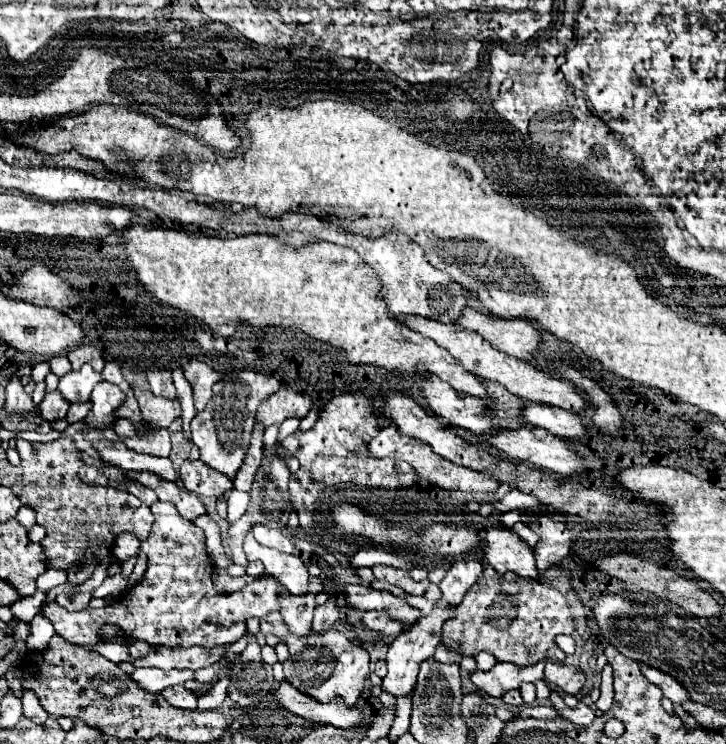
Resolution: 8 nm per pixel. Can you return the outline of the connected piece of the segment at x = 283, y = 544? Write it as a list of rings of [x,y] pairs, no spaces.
[[[257,524],[257,526],[253,526],[253,534],[255,534],[255,540],[261,542],[263,546],[273,546],[283,552],[295,552],[291,536],[283,534],[281,530],[267,530],[265,526]]]

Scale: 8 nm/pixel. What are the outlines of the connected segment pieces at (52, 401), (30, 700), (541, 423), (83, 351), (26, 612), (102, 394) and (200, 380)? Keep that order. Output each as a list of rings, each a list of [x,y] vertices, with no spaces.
[[[55,390],[43,398],[43,402],[39,404],[39,410],[41,410],[43,420],[55,422],[59,418],[65,418],[65,414],[69,410],[69,402]]]
[[[23,690],[23,698],[21,698],[21,700],[23,700],[23,714],[25,714],[29,720],[33,720],[33,722],[37,722],[37,724],[43,724],[43,722],[47,720],[49,714],[41,708],[35,692]]]
[[[527,400],[521,408],[521,418],[537,428],[543,428],[555,436],[579,438],[585,434],[585,422],[579,414],[571,414],[557,406],[547,406]]]
[[[79,346],[79,348],[71,350],[67,354],[67,358],[73,364],[73,370],[79,370],[83,364],[91,364],[97,372],[101,372],[103,366],[105,366],[105,362],[101,358],[101,352],[97,348],[93,348],[93,346]]]
[[[35,592],[33,596],[23,598],[23,600],[15,602],[15,604],[11,604],[11,612],[13,612],[13,616],[15,616],[17,620],[31,622],[31,618],[39,612],[43,600],[45,600],[45,594],[43,594],[43,592]]]
[[[99,382],[91,394],[91,412],[87,422],[93,426],[107,426],[113,424],[113,410],[123,402],[125,394],[119,386],[109,382]]]
[[[193,360],[183,368],[185,378],[193,384],[193,396],[195,396],[195,410],[203,410],[205,404],[211,398],[211,388],[215,382],[219,382],[219,374],[209,368],[205,362]]]

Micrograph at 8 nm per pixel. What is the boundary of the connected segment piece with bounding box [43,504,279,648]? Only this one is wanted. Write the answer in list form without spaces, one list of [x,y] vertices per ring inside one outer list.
[[[159,504],[151,510],[155,522],[151,526],[149,538],[143,542],[143,552],[147,554],[147,572],[143,576],[143,584],[137,584],[123,594],[119,604],[125,612],[103,612],[103,608],[67,612],[57,602],[51,602],[43,608],[43,614],[59,636],[77,646],[97,644],[101,642],[97,634],[99,624],[109,622],[121,626],[125,636],[143,640],[151,646],[213,648],[237,642],[245,634],[247,618],[261,618],[271,610],[279,610],[279,584],[269,574],[233,594],[217,596],[219,589],[212,582],[213,562],[205,550],[203,530],[181,518],[181,514],[171,504]]]

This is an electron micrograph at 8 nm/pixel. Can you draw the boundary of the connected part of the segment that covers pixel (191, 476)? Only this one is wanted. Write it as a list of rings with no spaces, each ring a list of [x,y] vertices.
[[[185,460],[181,476],[187,490],[203,496],[221,496],[233,488],[233,482],[227,476],[221,476],[221,472],[201,464],[201,460]]]

